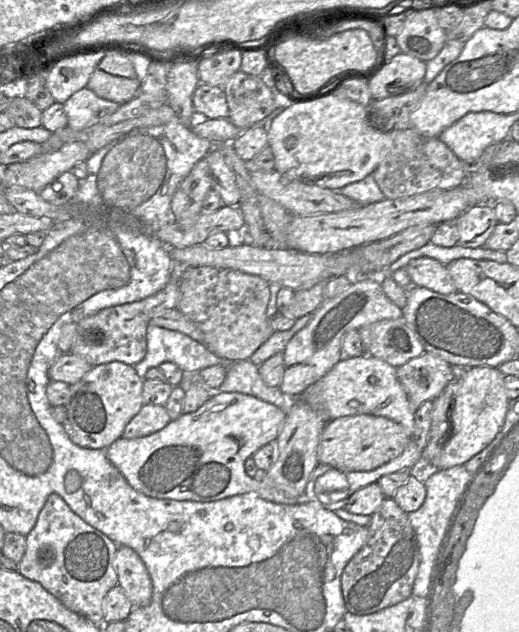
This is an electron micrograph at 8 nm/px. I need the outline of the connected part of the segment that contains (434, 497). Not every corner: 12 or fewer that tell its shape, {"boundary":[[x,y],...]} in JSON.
{"boundary":[[482,462],[425,475],[425,501],[408,513],[421,556],[412,589],[427,596],[431,567],[459,495]]}

